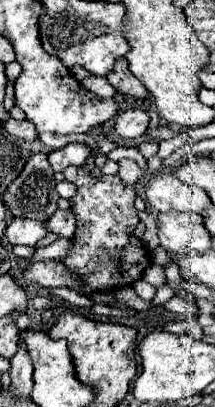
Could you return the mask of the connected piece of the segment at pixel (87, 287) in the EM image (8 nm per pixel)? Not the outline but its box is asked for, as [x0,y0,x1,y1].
[61,164,151,296]

